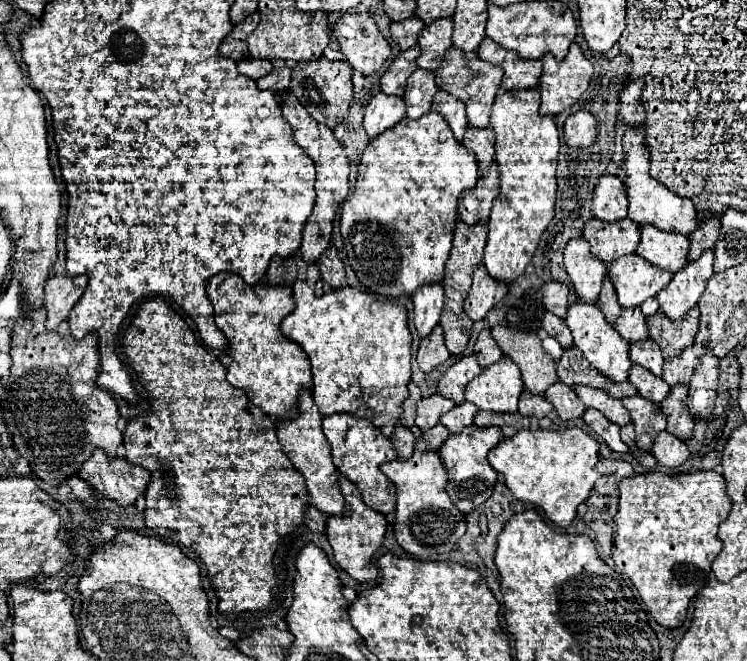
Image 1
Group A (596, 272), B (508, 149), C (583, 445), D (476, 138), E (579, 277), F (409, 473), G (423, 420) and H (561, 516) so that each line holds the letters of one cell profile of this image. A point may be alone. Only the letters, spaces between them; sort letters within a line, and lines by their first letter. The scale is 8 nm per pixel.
A E
B
C H
D
F
G

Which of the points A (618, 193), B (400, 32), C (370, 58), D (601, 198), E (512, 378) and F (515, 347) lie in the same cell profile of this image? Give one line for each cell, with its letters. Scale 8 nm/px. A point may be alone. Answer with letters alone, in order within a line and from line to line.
A D
B
C
E
F

